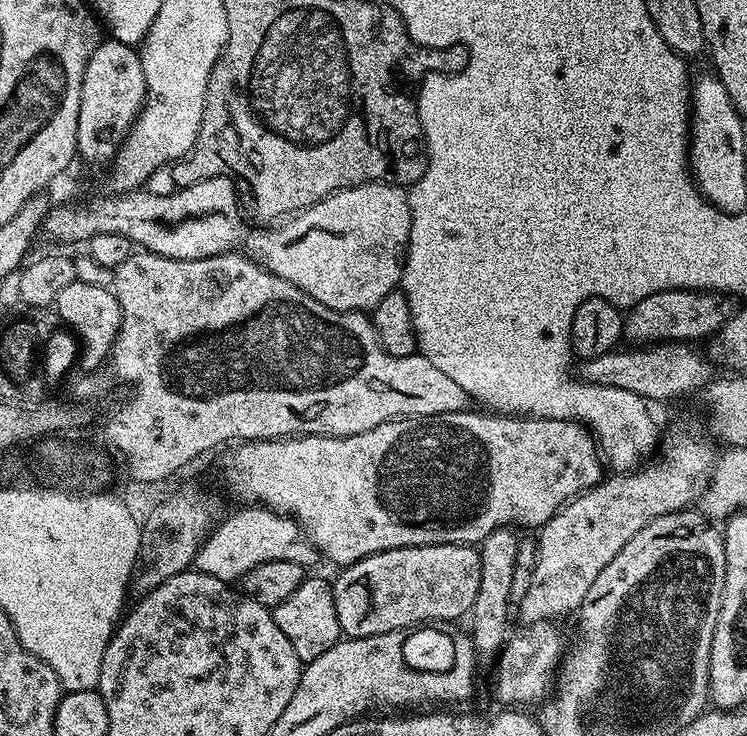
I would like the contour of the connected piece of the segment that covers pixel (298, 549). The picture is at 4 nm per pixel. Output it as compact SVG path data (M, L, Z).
M244 506L228 520L220 523L201 544L193 565L197 571L210 574L219 581L233 583L262 562L296 562L305 568L319 562L320 555L293 517L272 512L263 506Z

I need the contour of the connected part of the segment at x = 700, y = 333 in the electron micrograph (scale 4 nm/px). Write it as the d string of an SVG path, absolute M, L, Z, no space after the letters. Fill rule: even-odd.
M666 290L658 294L650 294L650 298L642 298L633 308L627 309L624 316L623 339L633 340L636 346L663 344L669 340L681 342L700 342L703 336L717 333L728 321L729 309L716 308L718 300L715 292L695 292L694 290Z

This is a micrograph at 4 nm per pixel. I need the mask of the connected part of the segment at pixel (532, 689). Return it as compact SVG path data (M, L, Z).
M551 623L535 624L524 631L528 632L521 636L513 635L498 657L500 669L496 672L496 692L504 706L528 706L524 704L535 705L543 701L553 687L554 677L566 652L563 634Z

